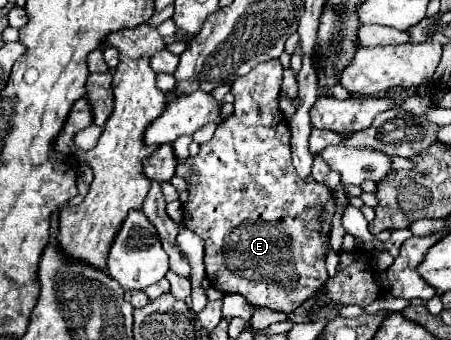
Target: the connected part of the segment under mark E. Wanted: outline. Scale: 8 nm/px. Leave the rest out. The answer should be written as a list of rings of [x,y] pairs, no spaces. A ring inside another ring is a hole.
[[[268,61],[254,67],[248,75],[232,85],[234,113],[226,117],[214,137],[200,145],[196,157],[176,167],[176,175],[188,179],[190,171],[198,175],[198,185],[188,185],[190,197],[182,205],[184,227],[200,235],[206,243],[206,277],[212,287],[222,293],[238,293],[252,307],[268,307],[274,311],[292,313],[304,301],[318,295],[324,287],[328,237],[332,217],[336,213],[334,191],[312,177],[298,177],[290,159],[290,129],[286,117],[278,109],[278,95],[282,87],[280,61]]]

